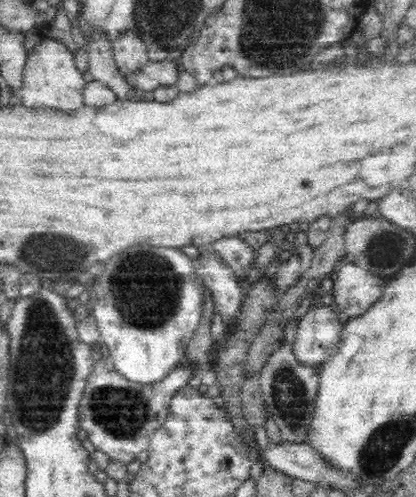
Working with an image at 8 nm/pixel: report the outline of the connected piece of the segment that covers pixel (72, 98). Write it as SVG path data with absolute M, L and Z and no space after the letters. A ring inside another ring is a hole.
M46 37L33 47L26 57L23 79L22 105L31 113L60 113L65 118L73 118L85 106L82 93L86 82L77 70L71 52L55 39Z

